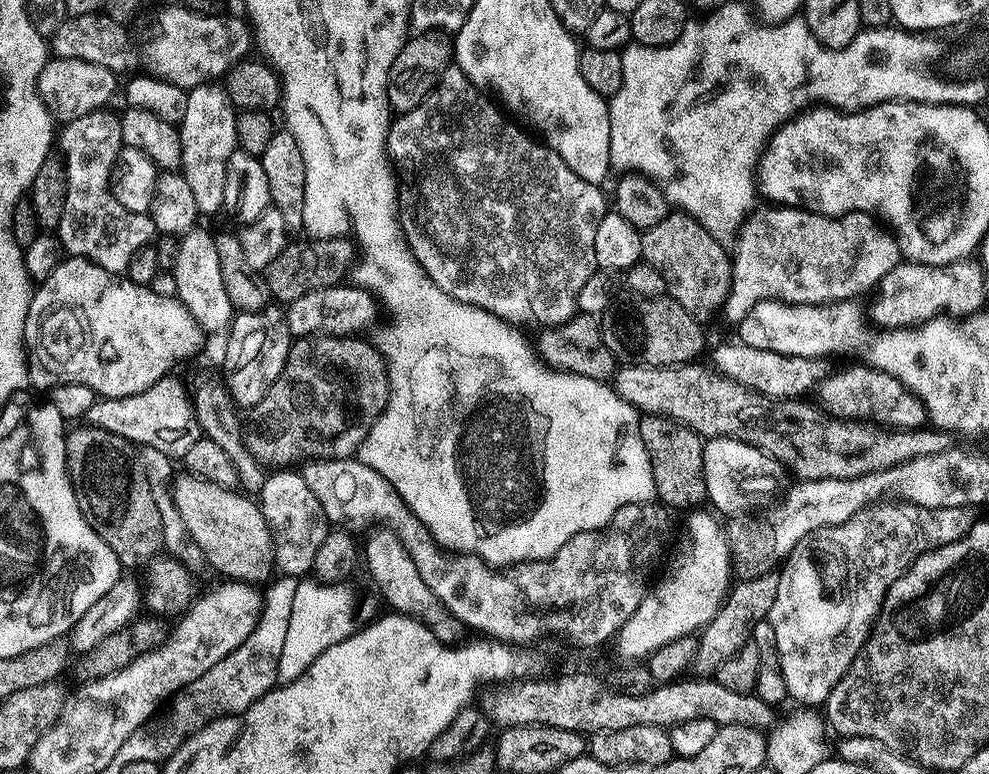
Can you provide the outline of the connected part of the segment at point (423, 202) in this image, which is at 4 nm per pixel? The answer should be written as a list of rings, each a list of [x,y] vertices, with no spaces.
[[[449,66],[440,71],[440,75],[436,77],[430,91],[420,99],[418,106],[414,106],[414,110],[397,115],[393,124],[391,121],[386,132],[386,150],[398,169],[400,231],[412,257],[424,267],[424,272],[433,283],[436,283],[448,296],[461,300],[463,304],[474,304],[478,308],[485,308],[487,312],[492,312],[501,320],[507,320],[513,326],[532,324],[535,320],[540,323],[540,326],[563,325],[574,315],[576,295],[579,294],[581,286],[594,274],[596,263],[592,253],[594,230],[597,219],[606,211],[605,193],[603,196],[597,185],[578,178],[578,174],[574,174],[574,170],[570,170],[570,166],[566,166],[566,162],[555,150],[529,135],[519,123],[509,119],[495,103],[492,105],[484,96],[487,95],[475,84],[472,84],[470,78],[466,78],[466,74],[461,68]]]

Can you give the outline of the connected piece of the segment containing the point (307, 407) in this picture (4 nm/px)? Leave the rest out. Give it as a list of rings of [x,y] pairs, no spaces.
[[[306,336],[291,341],[284,369],[262,402],[247,413],[246,441],[250,454],[261,465],[296,466],[299,460],[343,462],[357,455],[370,426],[384,413],[388,404],[388,369],[386,361],[364,338],[343,336]]]

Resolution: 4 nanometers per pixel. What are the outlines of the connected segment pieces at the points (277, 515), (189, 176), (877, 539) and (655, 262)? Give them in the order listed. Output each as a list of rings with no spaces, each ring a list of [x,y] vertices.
[[[276,470],[268,474],[258,495],[260,512],[266,518],[272,532],[274,564],[285,576],[304,578],[312,572],[314,554],[322,546],[322,538],[330,530],[324,517],[324,508],[316,497],[316,492],[296,473],[296,470]]]
[[[209,82],[199,84],[197,88],[187,89],[188,101],[184,116],[180,119],[180,141],[182,142],[182,158],[180,159],[180,168],[182,175],[194,193],[194,202],[196,203],[197,213],[217,212],[223,209],[222,194],[226,190],[226,162],[230,154],[237,151],[236,147],[236,113],[232,103],[228,101],[228,93],[224,91],[219,83]]]
[[[910,504],[906,508],[880,508],[880,512],[872,512],[872,516],[854,514],[848,521],[841,525],[832,525],[829,528],[819,529],[800,544],[794,546],[793,550],[783,561],[784,568],[779,569],[780,581],[778,582],[777,597],[773,606],[767,614],[768,623],[774,626],[774,638],[776,639],[776,656],[780,659],[780,676],[784,679],[784,690],[789,697],[793,696],[800,706],[820,706],[827,701],[828,695],[834,690],[834,686],[846,674],[850,662],[860,652],[860,647],[870,635],[870,629],[877,619],[880,606],[884,603],[884,596],[888,588],[896,579],[904,575],[908,568],[922,554],[934,551],[941,544],[948,544],[961,535],[962,528],[956,524],[947,524],[944,520],[939,520],[937,513],[928,508],[917,508]]]
[[[672,210],[656,226],[645,230],[640,237],[641,259],[662,274],[667,295],[699,320],[723,307],[731,284],[731,259],[716,240],[698,221],[679,210]]]

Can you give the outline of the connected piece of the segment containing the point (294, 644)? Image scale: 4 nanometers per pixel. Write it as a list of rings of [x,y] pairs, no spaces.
[[[304,578],[294,590],[294,603],[290,606],[290,626],[286,626],[286,642],[282,642],[282,654],[278,658],[276,679],[289,684],[298,678],[330,646],[338,646],[347,636],[357,631],[356,596],[344,582],[326,584],[315,578]]]

